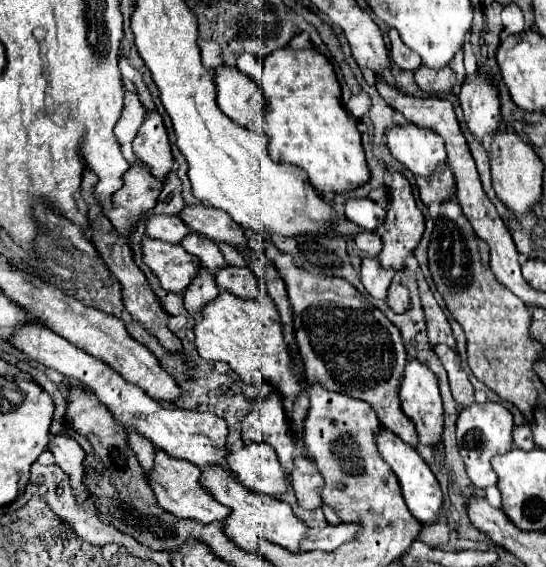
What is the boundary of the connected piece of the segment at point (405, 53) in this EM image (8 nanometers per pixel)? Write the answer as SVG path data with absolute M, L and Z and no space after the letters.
M389 28L389 40L391 40L391 60L393 64L397 64L399 68L403 70L417 70L421 66L421 60L419 60L419 54L411 52L411 48L407 48L401 38L399 38L399 32Z

